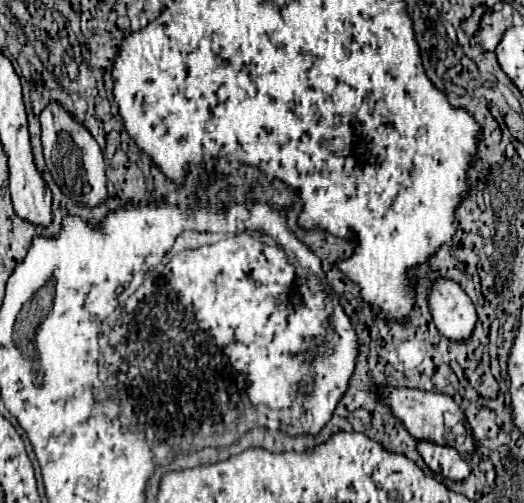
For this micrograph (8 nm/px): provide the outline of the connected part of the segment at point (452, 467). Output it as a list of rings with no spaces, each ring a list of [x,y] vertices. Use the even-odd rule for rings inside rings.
[[[418,440],[416,448],[424,462],[430,466],[430,470],[436,474],[444,474],[452,480],[464,480],[470,474],[468,462],[452,446],[442,446],[430,440]]]

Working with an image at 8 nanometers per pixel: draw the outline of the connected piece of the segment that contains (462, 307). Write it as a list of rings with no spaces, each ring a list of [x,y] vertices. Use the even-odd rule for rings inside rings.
[[[436,280],[430,292],[430,312],[442,336],[452,342],[468,340],[478,314],[470,296],[452,280]]]

